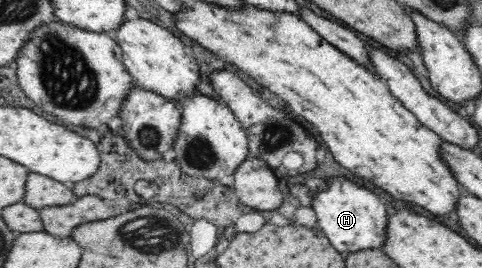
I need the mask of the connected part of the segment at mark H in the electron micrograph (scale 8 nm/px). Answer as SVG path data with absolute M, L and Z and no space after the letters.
M335 176L327 180L325 191L316 191L312 208L315 210L319 227L327 233L329 241L337 251L361 251L377 249L386 240L386 223L388 214L385 205L363 187L345 176Z

